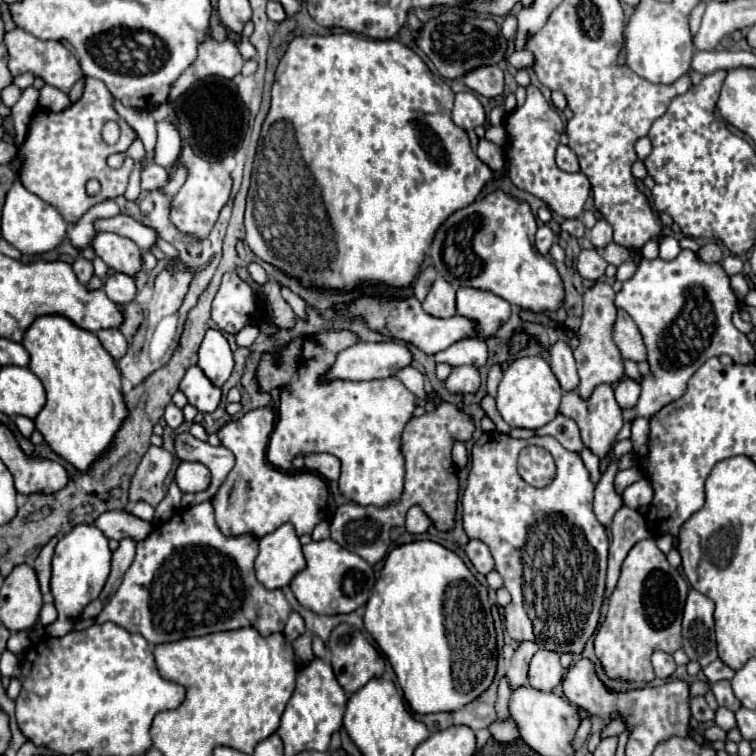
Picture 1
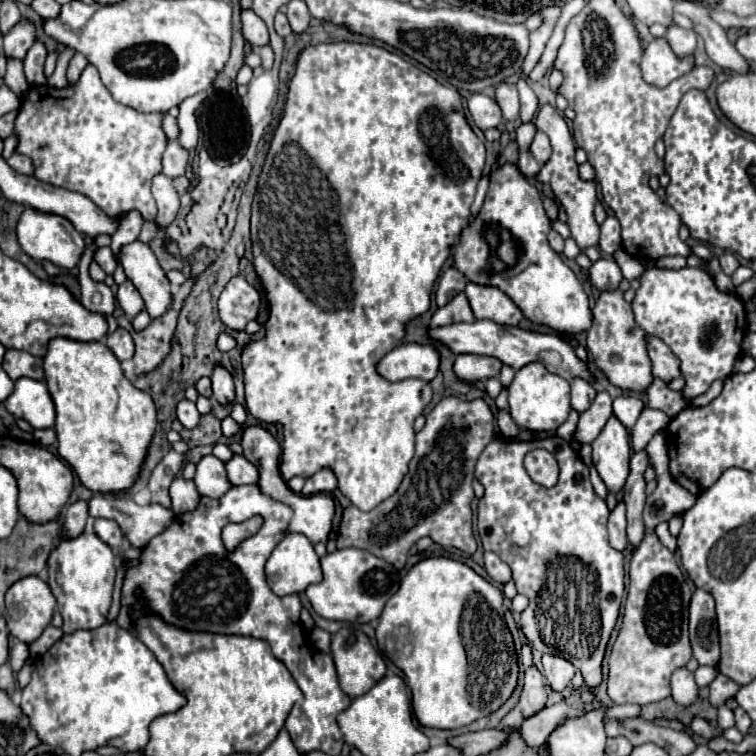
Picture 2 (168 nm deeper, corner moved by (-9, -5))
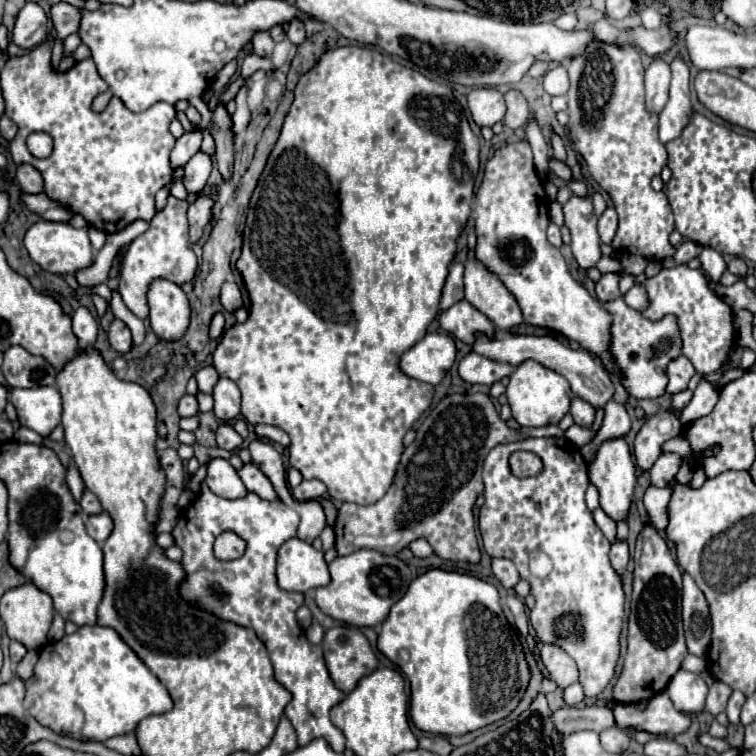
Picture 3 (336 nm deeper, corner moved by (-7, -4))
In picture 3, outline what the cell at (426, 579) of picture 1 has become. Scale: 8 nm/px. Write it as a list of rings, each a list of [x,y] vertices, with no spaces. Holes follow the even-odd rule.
[[[428,570],[412,580],[404,598],[392,606],[384,620],[377,649],[408,676],[412,690],[410,718],[416,728],[432,734],[462,736],[506,718],[518,706],[530,682],[520,636],[502,612],[496,586],[466,574]]]

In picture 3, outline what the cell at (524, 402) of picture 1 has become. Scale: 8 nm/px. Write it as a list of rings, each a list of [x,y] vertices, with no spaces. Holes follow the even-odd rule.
[[[526,360],[516,368],[516,374],[510,376],[510,382],[506,386],[506,396],[512,408],[512,418],[520,426],[558,424],[568,414],[572,402],[572,390],[568,380],[536,360]]]

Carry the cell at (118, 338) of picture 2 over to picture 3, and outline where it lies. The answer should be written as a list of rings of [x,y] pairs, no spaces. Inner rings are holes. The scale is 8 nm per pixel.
[[[118,318],[110,324],[108,340],[110,340],[110,346],[112,346],[116,352],[120,352],[120,354],[124,354],[124,352],[128,352],[128,350],[132,348],[130,330],[128,330],[128,326],[126,326],[122,320],[118,320]]]

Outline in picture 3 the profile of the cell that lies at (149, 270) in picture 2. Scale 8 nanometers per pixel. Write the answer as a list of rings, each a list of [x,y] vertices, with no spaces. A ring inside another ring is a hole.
[[[154,280],[148,290],[150,326],[164,342],[180,340],[190,326],[190,304],[182,288],[168,280]]]

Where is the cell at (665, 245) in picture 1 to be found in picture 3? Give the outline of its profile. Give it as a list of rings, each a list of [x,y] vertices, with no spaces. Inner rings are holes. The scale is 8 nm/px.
[[[704,248],[702,254],[700,254],[700,262],[702,262],[702,268],[704,272],[714,280],[718,282],[722,272],[726,270],[726,262],[722,258],[722,254],[718,254],[714,248]]]

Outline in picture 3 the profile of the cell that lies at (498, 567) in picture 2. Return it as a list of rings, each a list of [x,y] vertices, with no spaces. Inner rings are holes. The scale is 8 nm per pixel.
[[[494,558],[492,560],[492,570],[494,570],[494,576],[502,582],[502,586],[504,588],[514,588],[516,584],[518,584],[518,580],[520,580],[520,576],[518,576],[518,570],[516,570],[516,566],[510,562],[510,560],[506,560],[506,558]]]

